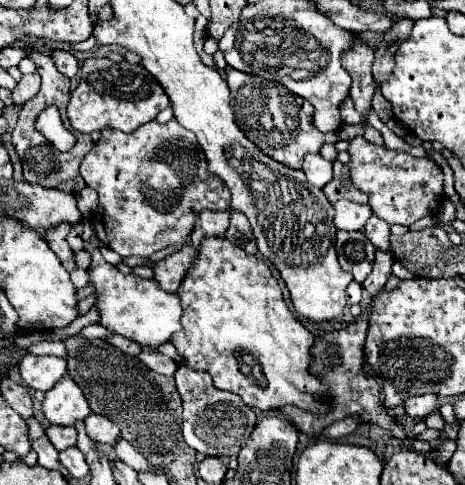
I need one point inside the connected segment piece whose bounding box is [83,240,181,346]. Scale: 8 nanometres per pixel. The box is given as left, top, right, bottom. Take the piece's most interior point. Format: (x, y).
(136, 308)

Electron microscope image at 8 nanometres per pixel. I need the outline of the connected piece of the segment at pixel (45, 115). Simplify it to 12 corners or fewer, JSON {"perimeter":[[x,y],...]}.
{"perimeter":[[57,106],[43,108],[35,128],[61,152],[75,146]]}

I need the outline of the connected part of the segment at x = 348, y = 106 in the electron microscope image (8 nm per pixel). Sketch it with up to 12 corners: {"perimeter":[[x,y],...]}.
{"perimeter":[[351,98],[341,104],[345,124],[363,124],[365,118],[355,110]]}

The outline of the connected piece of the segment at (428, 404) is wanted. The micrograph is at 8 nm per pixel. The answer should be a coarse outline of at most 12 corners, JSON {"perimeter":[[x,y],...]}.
{"perimeter":[[435,394],[409,398],[405,412],[411,418],[425,418],[437,410]]}

